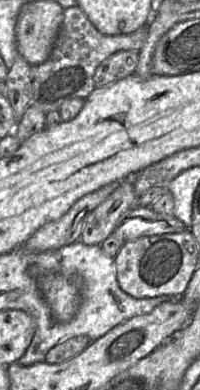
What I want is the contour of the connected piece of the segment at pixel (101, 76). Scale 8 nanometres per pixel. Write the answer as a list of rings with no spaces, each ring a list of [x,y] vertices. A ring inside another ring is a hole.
[[[119,51],[112,54],[97,67],[94,74],[95,87],[109,86],[134,74],[138,62],[138,51]]]

